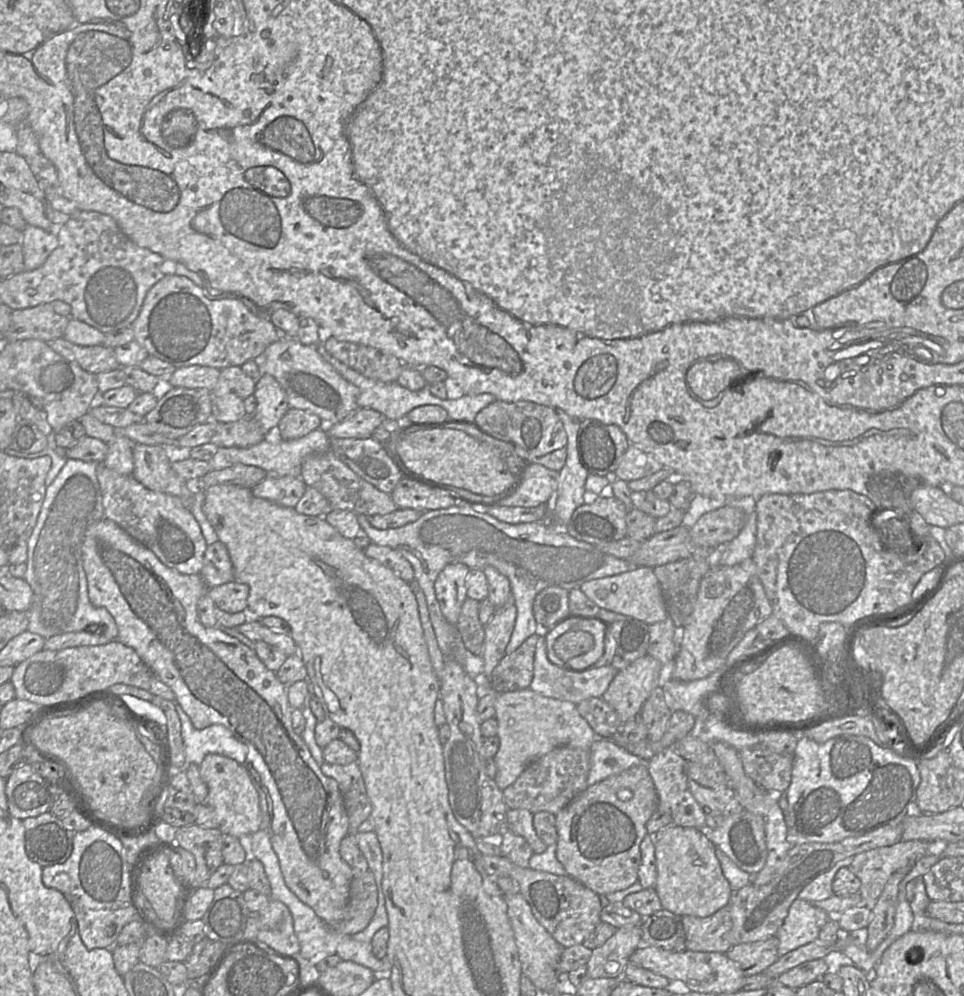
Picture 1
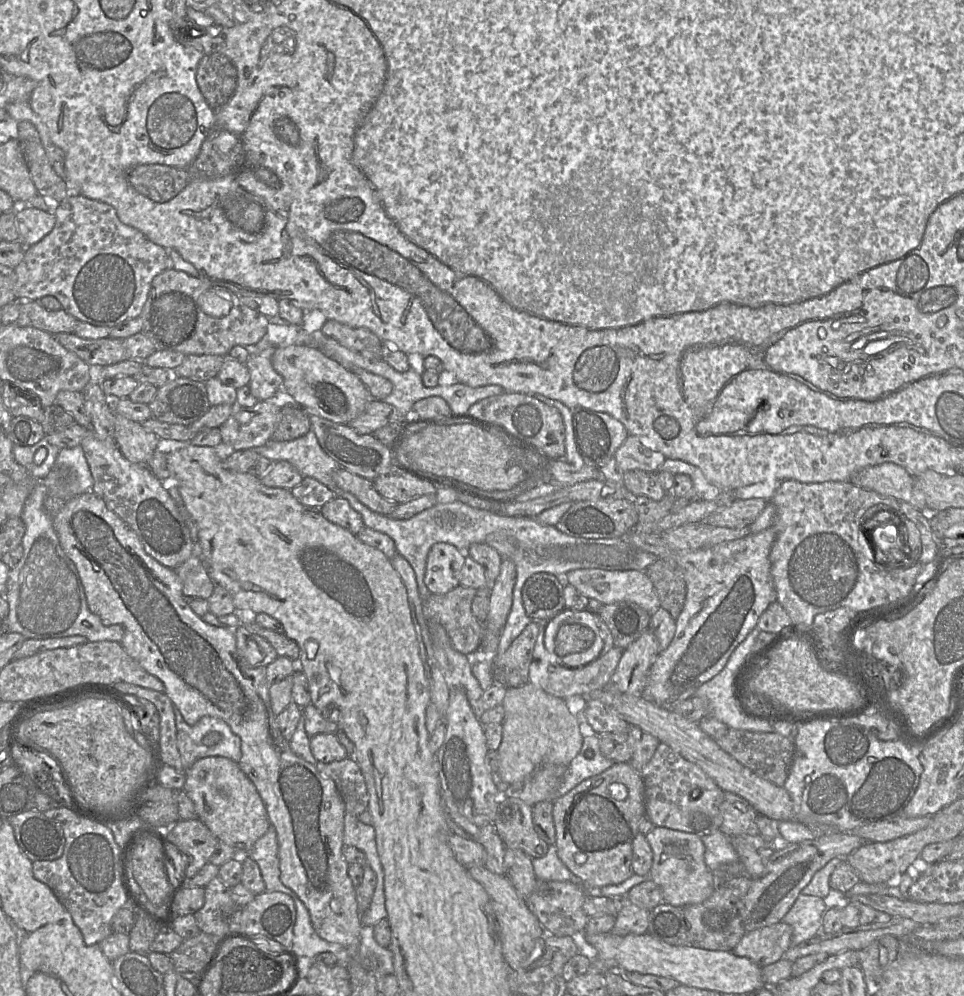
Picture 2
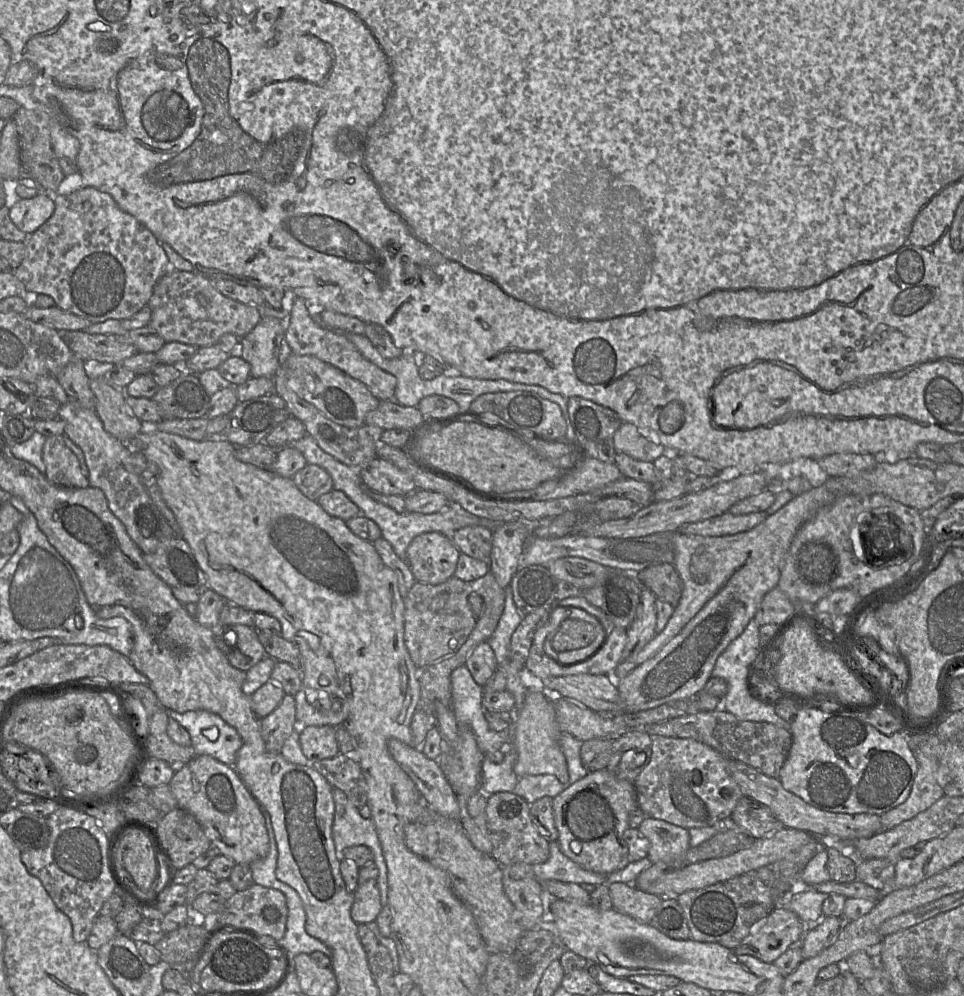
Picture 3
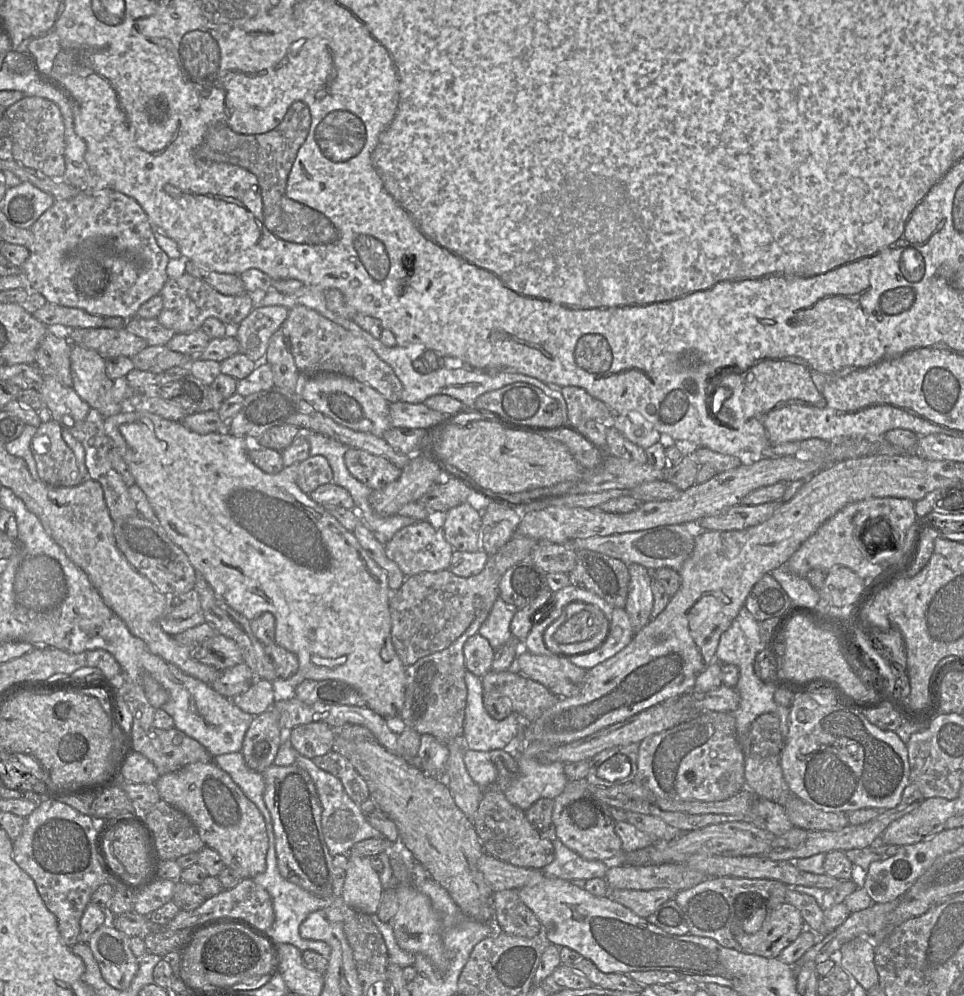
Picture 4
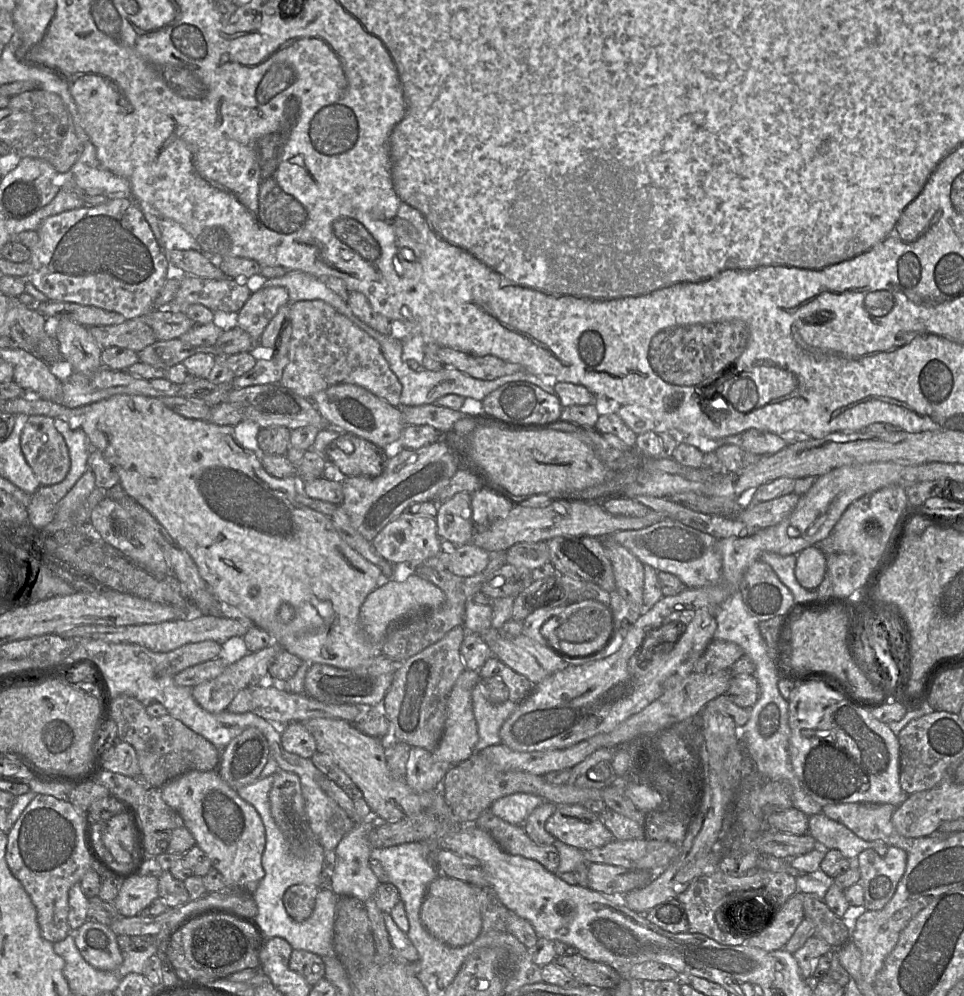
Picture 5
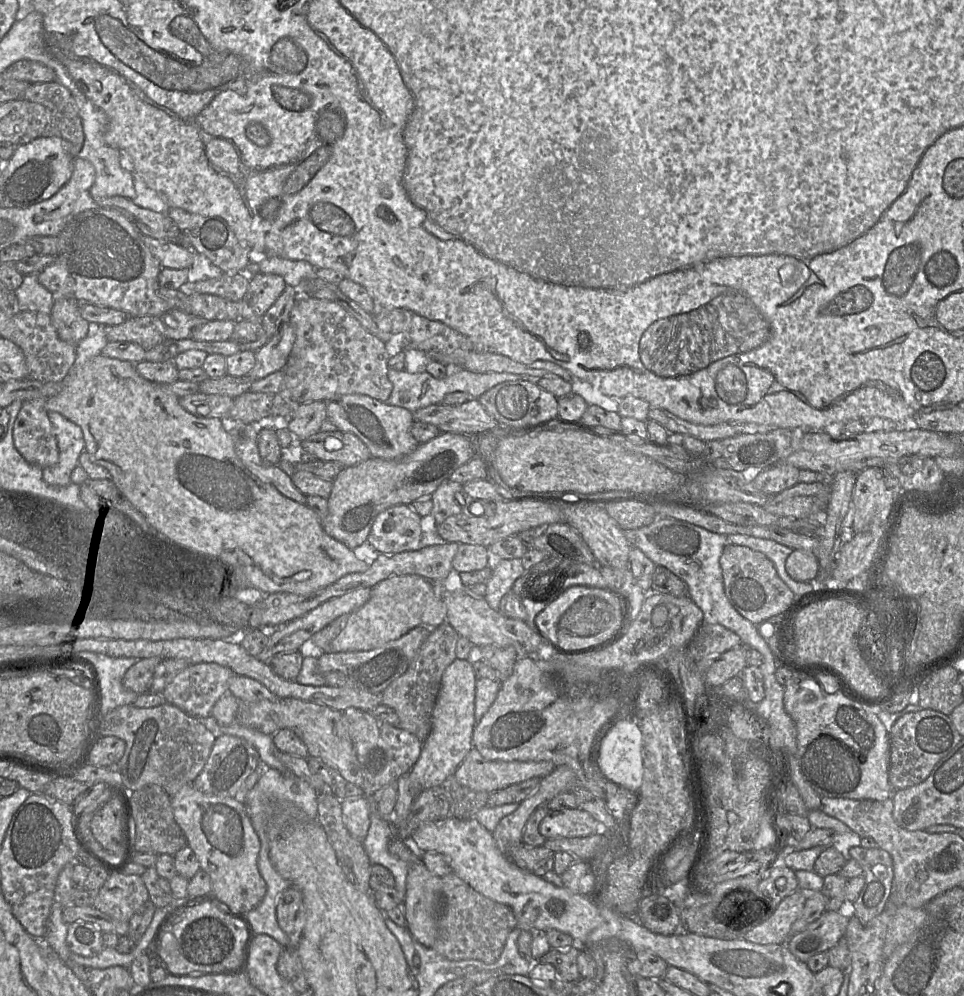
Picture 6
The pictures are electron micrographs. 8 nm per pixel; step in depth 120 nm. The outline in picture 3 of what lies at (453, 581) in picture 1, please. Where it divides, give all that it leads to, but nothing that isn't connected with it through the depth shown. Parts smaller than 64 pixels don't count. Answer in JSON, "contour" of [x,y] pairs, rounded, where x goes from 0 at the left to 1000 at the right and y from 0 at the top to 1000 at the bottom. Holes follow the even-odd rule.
{"contour":[[[443,534],[427,542],[421,564],[432,583],[453,587],[471,577],[476,557],[476,551],[465,539],[455,534]]]}

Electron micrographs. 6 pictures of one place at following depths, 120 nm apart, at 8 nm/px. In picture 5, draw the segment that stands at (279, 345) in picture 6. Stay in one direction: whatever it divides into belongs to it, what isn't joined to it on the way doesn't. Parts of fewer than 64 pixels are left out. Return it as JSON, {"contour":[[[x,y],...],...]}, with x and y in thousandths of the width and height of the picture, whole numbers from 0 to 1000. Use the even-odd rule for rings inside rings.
{"contour":[[[299,357],[281,358],[279,360],[270,359],[260,371],[243,381],[243,390],[290,385],[294,371],[299,362]]]}

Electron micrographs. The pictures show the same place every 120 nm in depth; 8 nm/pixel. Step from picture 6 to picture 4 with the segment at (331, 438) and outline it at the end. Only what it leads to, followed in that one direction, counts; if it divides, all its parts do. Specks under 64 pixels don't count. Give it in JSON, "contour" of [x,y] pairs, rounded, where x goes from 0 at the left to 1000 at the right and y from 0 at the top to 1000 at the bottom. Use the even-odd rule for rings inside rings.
{"contour":[[[362,449],[357,462],[364,477],[386,492],[400,488],[416,477],[416,471],[401,461],[374,451]]]}

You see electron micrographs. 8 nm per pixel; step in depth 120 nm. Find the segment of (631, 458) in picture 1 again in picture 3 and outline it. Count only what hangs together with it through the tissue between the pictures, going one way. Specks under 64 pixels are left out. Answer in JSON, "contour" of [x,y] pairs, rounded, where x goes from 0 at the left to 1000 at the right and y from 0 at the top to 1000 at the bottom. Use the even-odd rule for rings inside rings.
{"contour":[[[645,424],[636,442],[639,455],[645,454],[665,463],[678,464],[691,454],[687,446],[675,443],[661,428],[651,424]]]}

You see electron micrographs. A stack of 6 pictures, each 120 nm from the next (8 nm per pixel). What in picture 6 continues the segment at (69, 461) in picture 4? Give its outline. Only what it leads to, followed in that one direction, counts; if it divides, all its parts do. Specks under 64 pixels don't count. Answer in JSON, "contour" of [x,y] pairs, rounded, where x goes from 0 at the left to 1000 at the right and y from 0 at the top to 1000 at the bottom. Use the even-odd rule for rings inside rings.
{"contour":[[[49,401],[25,403],[15,426],[15,447],[31,466],[48,470],[61,462],[61,451],[47,410]]]}

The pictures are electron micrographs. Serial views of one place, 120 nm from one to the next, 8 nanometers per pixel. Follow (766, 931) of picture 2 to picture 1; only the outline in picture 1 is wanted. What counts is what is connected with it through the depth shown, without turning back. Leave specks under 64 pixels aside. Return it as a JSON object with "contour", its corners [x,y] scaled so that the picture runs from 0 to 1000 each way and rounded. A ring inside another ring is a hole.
{"contour":[[[807,942],[761,949],[753,959],[765,967],[772,981],[791,977],[807,963]]]}

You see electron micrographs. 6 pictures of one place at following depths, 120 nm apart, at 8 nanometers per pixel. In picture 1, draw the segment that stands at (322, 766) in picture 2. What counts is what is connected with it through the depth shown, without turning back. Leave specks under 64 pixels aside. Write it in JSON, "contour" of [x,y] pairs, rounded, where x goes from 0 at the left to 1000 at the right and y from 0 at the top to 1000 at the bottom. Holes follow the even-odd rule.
{"contour":[[[370,764],[360,768],[336,765],[331,770],[337,779],[350,784],[362,821],[362,837],[369,836],[386,814],[372,767]]]}

